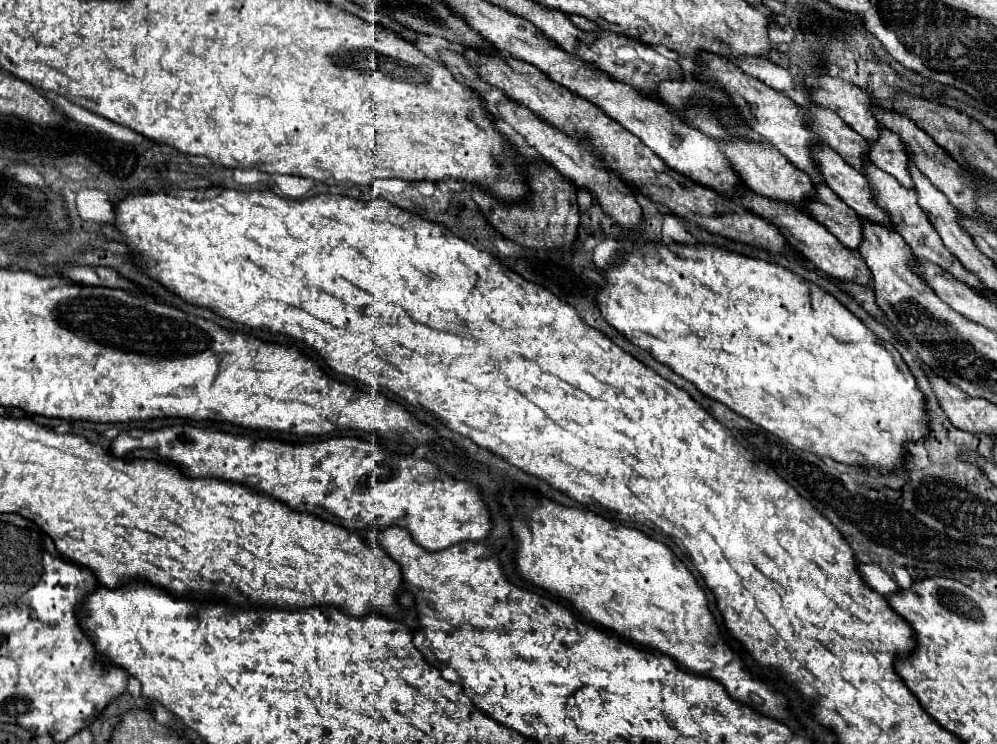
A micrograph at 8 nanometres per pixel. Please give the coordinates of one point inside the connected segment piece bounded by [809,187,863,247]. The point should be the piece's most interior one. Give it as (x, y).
(830, 209)

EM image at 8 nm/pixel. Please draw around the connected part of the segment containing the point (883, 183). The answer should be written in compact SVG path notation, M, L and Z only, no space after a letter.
M869 163L869 181L875 185L877 195L881 195L881 203L885 203L885 207L889 207L891 215L895 217L897 223L897 233L911 245L913 253L919 259L927 259L935 265L939 265L945 271L951 271L951 275L955 275L957 279L965 279L965 283L969 283L971 287L981 287L981 283L977 283L977 279L973 279L973 275L969 275L965 271L965 267L961 267L961 263L957 263L957 259L953 259L953 255L949 255L949 251L945 251L945 245L941 243L939 233L935 231L933 223L929 223L929 217L925 215L925 211L921 209L919 201L917 201L917 193L915 191L907 191L905 187L901 187L901 183L897 183L897 179L893 179L889 173L873 167L873 163Z

